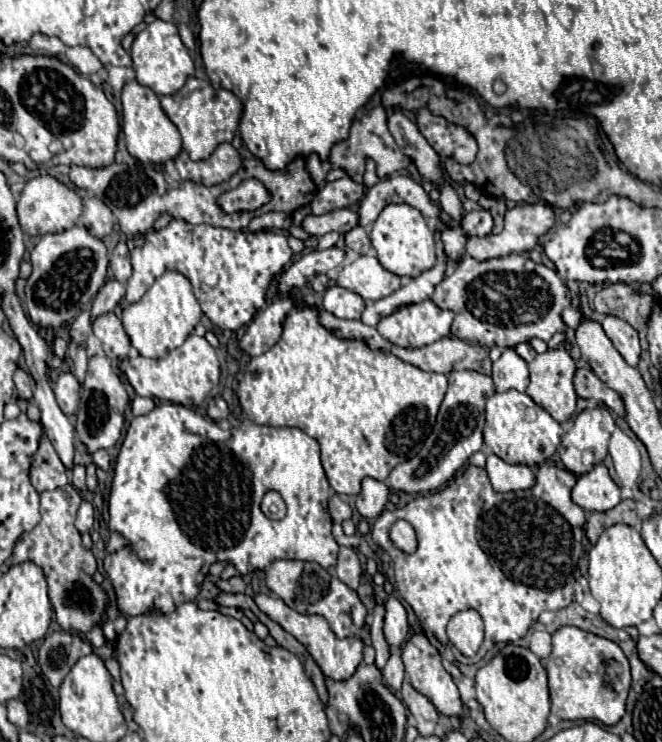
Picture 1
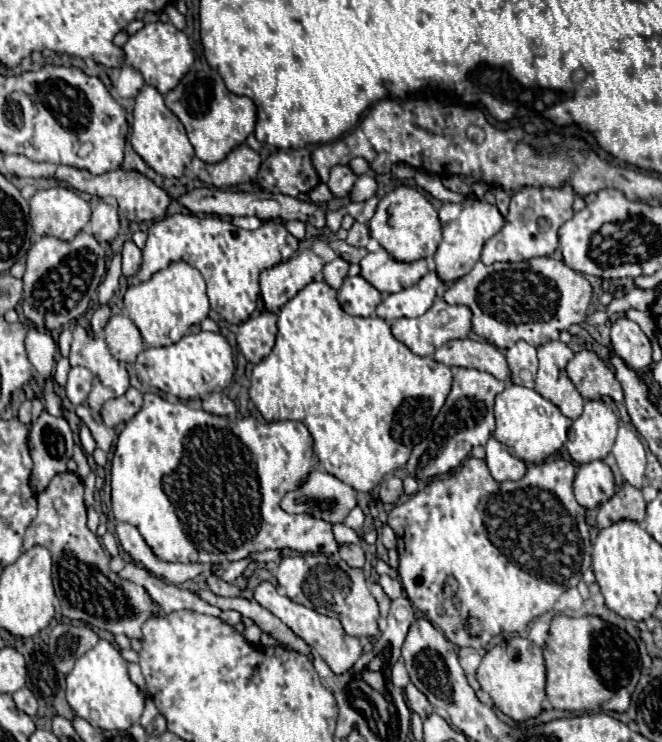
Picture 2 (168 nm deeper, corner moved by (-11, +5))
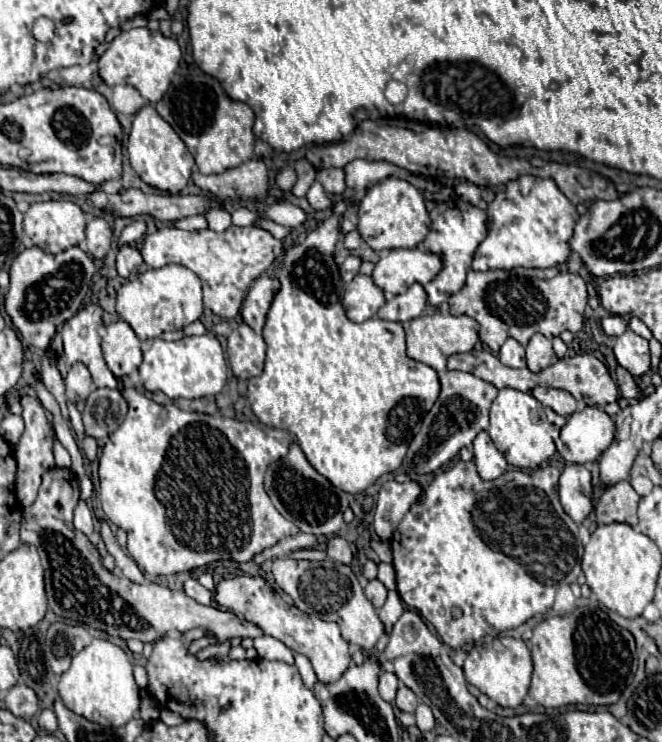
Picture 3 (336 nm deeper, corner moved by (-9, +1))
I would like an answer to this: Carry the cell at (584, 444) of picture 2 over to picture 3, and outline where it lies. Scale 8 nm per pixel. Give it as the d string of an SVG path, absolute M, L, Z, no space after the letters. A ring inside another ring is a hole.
M584 406L570 414L560 430L560 444L556 444L556 448L568 464L596 462L610 446L610 440L614 440L614 432L616 426L604 410Z

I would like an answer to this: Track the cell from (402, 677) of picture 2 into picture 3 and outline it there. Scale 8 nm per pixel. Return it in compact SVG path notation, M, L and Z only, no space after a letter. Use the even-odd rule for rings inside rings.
M382 672L380 682L378 682L378 692L386 702L392 702L398 690L398 678L392 672Z

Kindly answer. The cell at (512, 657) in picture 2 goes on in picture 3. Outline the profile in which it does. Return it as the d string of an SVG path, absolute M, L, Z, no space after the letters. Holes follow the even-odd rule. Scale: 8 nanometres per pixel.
M500 638L502 650L496 650L492 644L476 644L468 650L468 656L464 660L464 676L468 684L476 686L482 694L498 702L500 706L510 706L516 708L520 706L522 698L528 694L530 686L530 676L532 676L532 660L530 660L530 648L526 646L524 640L516 638Z

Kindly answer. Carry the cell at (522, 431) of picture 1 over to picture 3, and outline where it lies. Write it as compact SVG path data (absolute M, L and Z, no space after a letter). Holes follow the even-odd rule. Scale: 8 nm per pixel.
M502 388L490 408L488 434L496 448L504 454L506 462L518 468L536 468L556 452L556 440L566 418L556 414L552 408L540 404L530 392Z

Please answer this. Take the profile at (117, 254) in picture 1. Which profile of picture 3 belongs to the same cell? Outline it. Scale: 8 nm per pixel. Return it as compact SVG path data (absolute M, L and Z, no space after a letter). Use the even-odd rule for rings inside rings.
M122 246L118 250L118 256L116 256L116 270L122 278L130 278L134 274L138 274L140 266L142 266L142 256L140 252L134 248L134 246Z

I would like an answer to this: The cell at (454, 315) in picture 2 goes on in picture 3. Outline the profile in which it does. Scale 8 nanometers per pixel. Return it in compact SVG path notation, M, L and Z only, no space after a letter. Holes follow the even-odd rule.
M424 314L408 322L406 326L406 348L412 360L432 366L436 372L446 370L446 362L452 354L470 352L478 342L478 322L470 316L452 316L452 314Z

